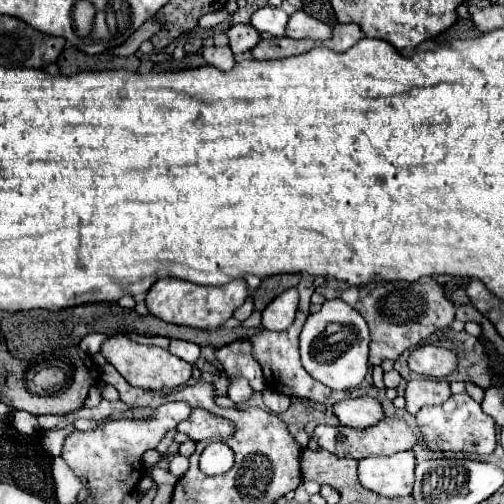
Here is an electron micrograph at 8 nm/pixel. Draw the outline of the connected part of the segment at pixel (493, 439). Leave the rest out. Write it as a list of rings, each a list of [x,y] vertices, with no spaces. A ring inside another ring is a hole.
[[[467,393],[451,395],[447,403],[435,405],[435,407],[423,407],[417,415],[417,427],[423,435],[423,441],[433,451],[463,451],[463,453],[477,453],[487,455],[493,453],[497,443],[497,431],[495,421],[483,413],[481,405],[473,401]]]

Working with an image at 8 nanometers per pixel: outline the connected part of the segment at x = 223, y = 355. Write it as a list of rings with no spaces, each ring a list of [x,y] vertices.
[[[235,341],[227,347],[221,347],[217,353],[217,359],[227,373],[229,379],[247,379],[249,385],[255,389],[265,389],[265,379],[261,373],[259,363],[251,355],[251,343],[249,341]]]

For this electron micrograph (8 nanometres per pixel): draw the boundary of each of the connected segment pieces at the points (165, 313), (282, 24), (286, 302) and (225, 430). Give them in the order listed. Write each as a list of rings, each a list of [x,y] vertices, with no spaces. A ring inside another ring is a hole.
[[[165,277],[159,279],[147,293],[147,309],[151,315],[175,323],[175,325],[187,325],[195,329],[217,329],[221,327],[229,317],[233,317],[235,309],[239,309],[245,299],[249,297],[249,289],[245,279],[235,279],[227,285],[221,287],[205,287],[205,285],[195,285],[189,281],[181,281],[175,277]]]
[[[261,7],[253,13],[251,17],[251,25],[263,33],[271,33],[273,37],[283,37],[285,35],[285,29],[287,29],[287,21],[289,21],[289,15],[279,9],[279,7]]]
[[[287,289],[283,291],[275,301],[271,301],[267,305],[267,309],[263,311],[263,321],[261,325],[265,329],[287,329],[297,313],[297,303],[299,303],[299,295],[297,289]]]
[[[193,409],[193,413],[177,425],[177,431],[189,435],[193,441],[211,439],[215,435],[221,439],[229,439],[235,433],[235,423],[231,423],[229,419],[211,415],[205,409]]]

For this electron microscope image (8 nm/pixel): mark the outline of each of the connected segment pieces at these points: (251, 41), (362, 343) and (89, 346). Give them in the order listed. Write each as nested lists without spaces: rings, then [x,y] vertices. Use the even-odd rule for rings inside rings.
[[[233,25],[227,31],[227,37],[229,37],[229,47],[233,53],[251,51],[255,43],[259,43],[259,33],[251,25]]]
[[[341,299],[325,301],[319,313],[309,315],[301,331],[301,363],[311,377],[329,389],[355,389],[369,369],[369,329],[365,319]]]
[[[91,333],[89,337],[85,337],[81,343],[79,343],[79,347],[83,349],[83,351],[87,351],[87,353],[91,353],[91,355],[95,355],[95,353],[99,353],[101,351],[101,345],[103,345],[103,341],[105,341],[107,337],[103,335],[103,333]]]

